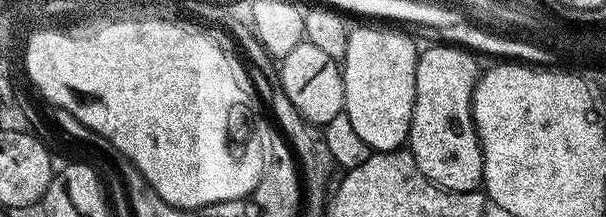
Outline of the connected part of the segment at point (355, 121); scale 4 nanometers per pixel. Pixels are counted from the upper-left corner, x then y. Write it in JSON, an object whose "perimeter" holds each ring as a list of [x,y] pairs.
{"perimeter":[[[391,26],[356,27],[348,33],[346,53],[342,60],[344,72],[344,114],[350,117],[350,125],[358,132],[358,137],[366,141],[373,152],[398,151],[408,142],[408,130],[412,124],[412,110],[416,100],[416,60],[418,46],[408,35],[391,31]]]}

